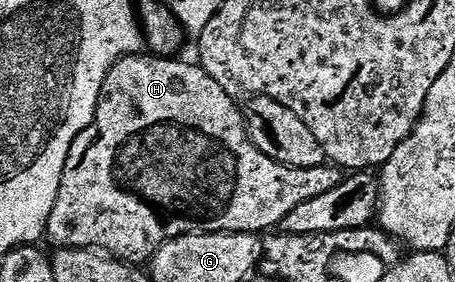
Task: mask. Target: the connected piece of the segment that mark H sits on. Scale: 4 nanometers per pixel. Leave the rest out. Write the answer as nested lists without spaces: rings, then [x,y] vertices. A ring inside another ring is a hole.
[[[141,53],[139,55],[127,55],[124,59],[119,59],[110,69],[110,73],[106,73],[106,81],[100,90],[100,100],[96,106],[96,116],[91,125],[89,125],[80,136],[74,141],[74,145],[70,149],[70,153],[66,157],[66,169],[62,169],[62,185],[58,185],[58,197],[54,201],[54,209],[48,218],[47,238],[56,242],[57,248],[62,247],[95,247],[99,250],[108,252],[109,256],[123,259],[125,263],[133,265],[144,265],[151,260],[157,249],[164,243],[168,243],[171,239],[177,239],[179,235],[190,235],[193,233],[215,233],[218,231],[246,231],[249,233],[268,233],[273,229],[279,228],[280,223],[286,217],[286,213],[292,212],[298,205],[302,205],[302,201],[310,201],[314,197],[319,197],[322,193],[330,193],[330,189],[334,189],[334,185],[338,185],[342,178],[341,168],[335,165],[325,165],[322,167],[287,167],[278,161],[274,161],[270,157],[266,157],[266,153],[262,153],[262,149],[258,149],[258,145],[254,145],[254,141],[248,136],[248,126],[244,124],[244,112],[241,104],[235,103],[231,99],[229,88],[218,85],[218,81],[214,81],[214,77],[210,77],[210,73],[206,73],[204,68],[195,62],[183,63],[180,57],[165,57],[155,53]]]

